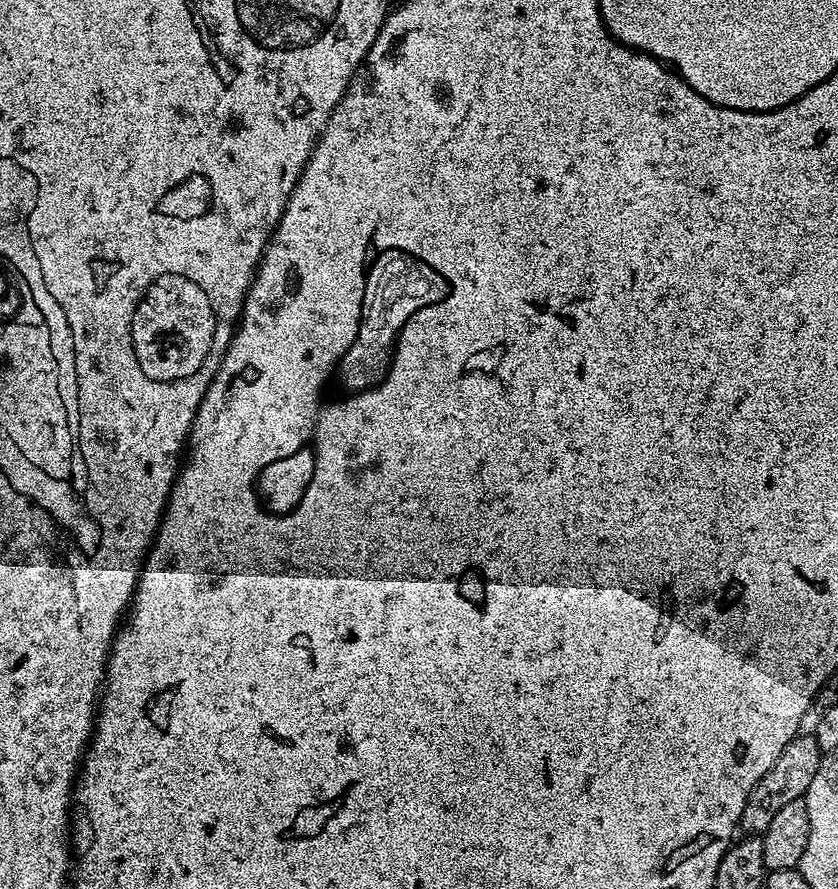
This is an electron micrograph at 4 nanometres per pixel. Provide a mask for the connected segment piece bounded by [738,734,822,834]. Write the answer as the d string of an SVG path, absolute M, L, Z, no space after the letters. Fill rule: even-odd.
M798 734L788 743L786 750L778 754L778 762L774 762L774 766L766 770L766 774L754 786L754 790L750 790L750 798L746 798L746 806L740 815L738 828L741 833L763 834L774 819L774 814L778 814L778 810L783 810L790 802L803 800L810 782L814 782L814 778L821 775L822 753L816 737L812 734L804 735Z

